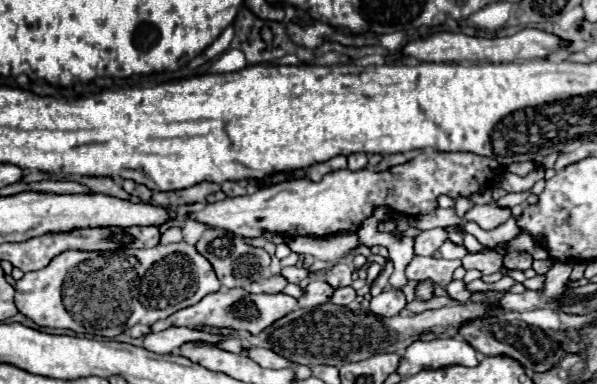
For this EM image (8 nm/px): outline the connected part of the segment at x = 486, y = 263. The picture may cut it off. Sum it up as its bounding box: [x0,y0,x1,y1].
[462,248,502,274]

